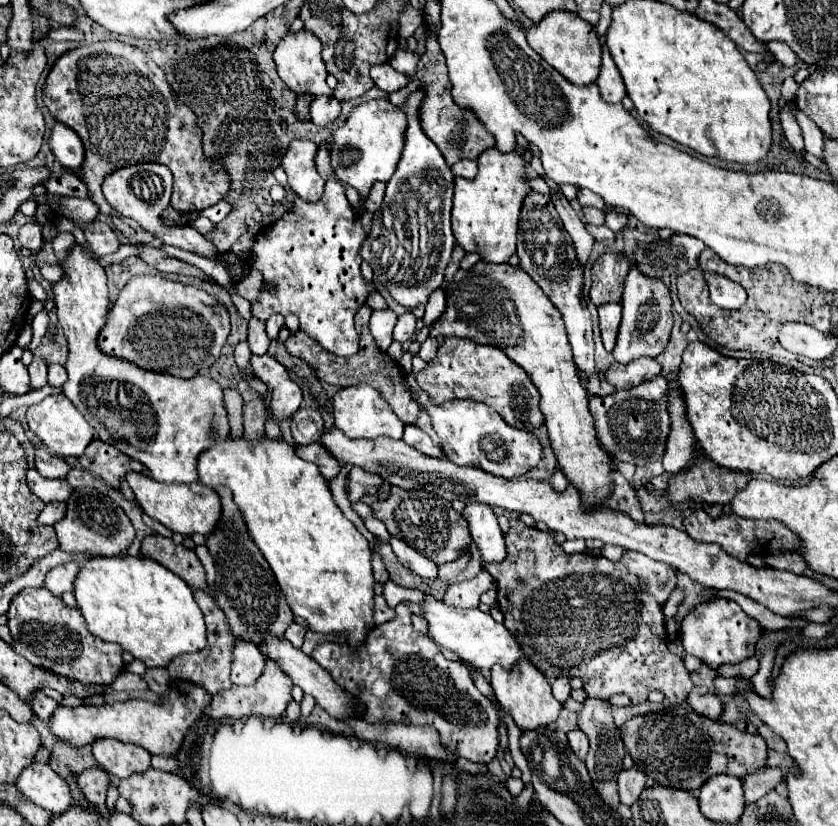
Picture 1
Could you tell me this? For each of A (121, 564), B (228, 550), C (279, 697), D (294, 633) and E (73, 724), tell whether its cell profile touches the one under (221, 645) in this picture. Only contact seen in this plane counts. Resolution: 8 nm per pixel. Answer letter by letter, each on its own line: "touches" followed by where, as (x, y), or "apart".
A: touches (206, 631)
B: touches (224, 614)
C: touches (222, 691)
D: apart
E: touches (193, 683)

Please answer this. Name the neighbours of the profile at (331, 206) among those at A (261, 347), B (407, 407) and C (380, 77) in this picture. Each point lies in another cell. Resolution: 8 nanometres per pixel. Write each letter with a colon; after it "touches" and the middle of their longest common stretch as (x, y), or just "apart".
A: touches (258, 319)
B: touches (331, 351)
C: apart

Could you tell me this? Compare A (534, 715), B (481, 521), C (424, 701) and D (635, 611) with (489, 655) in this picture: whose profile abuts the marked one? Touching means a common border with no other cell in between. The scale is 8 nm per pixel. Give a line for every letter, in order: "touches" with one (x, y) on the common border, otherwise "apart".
A: touches (504, 667)
B: apart
C: touches (432, 639)
D: touches (515, 638)

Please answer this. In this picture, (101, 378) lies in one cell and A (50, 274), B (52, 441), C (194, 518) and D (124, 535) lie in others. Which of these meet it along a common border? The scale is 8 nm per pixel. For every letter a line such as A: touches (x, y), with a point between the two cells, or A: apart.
A: touches (63, 273)
B: touches (79, 412)
C: touches (171, 482)
D: apart

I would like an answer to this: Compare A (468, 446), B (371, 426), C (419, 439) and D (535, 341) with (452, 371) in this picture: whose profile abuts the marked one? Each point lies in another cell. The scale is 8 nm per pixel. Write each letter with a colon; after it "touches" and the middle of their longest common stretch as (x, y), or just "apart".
A: touches (469, 399)
B: apart
C: apart
D: touches (511, 359)

